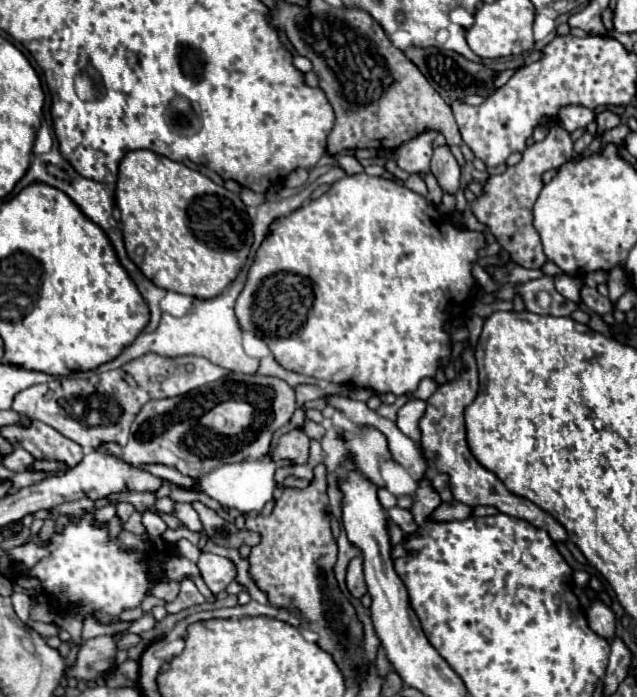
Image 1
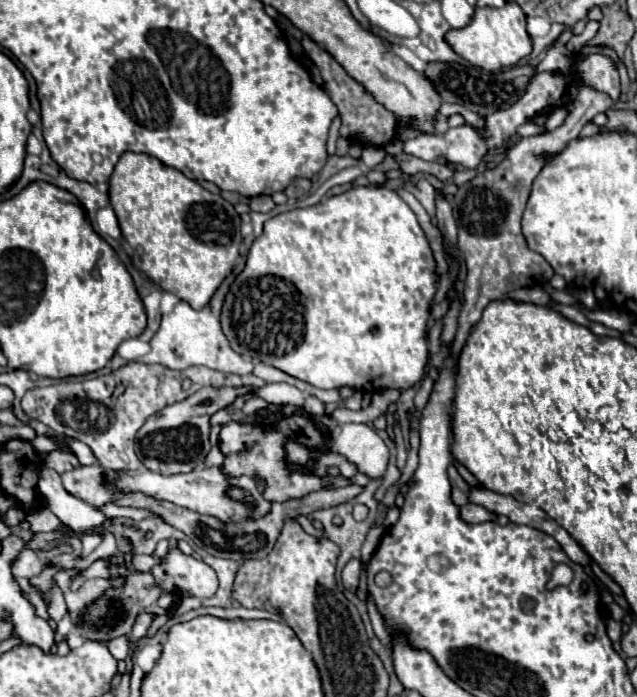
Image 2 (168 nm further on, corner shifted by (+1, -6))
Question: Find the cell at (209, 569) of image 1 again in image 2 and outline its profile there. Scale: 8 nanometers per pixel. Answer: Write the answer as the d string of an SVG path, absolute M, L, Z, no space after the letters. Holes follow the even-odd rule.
M178 548L170 550L160 564L152 566L150 574L158 580L162 594L172 594L172 590L178 590L196 598L208 598L218 590L214 570L192 556L182 554Z

